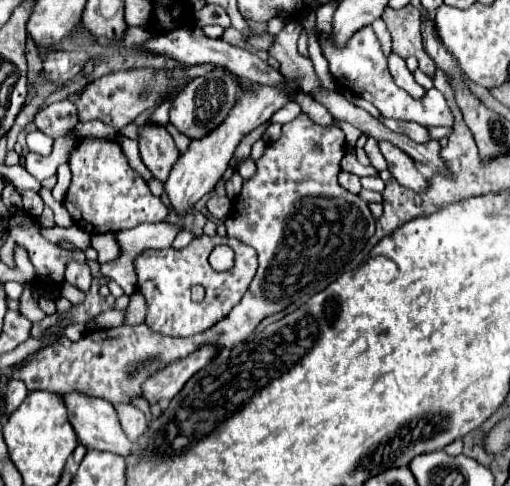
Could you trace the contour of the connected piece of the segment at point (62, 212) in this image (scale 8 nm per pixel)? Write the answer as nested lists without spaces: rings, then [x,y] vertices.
[[[43,187],[39,194],[44,201],[44,204],[52,209],[56,225],[60,227],[70,227],[74,224],[74,221],[72,221],[72,217],[70,217],[70,214],[64,207],[64,204],[56,201],[52,197],[52,193],[50,190]]]

